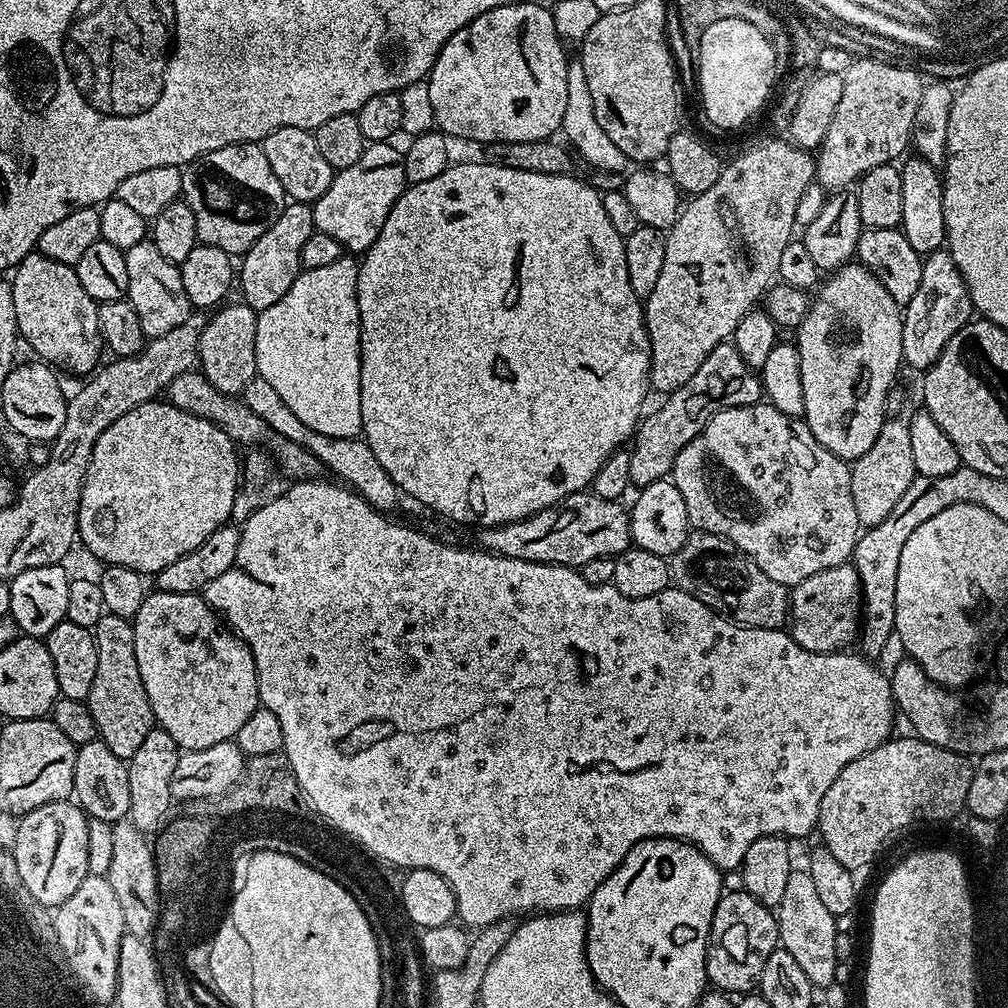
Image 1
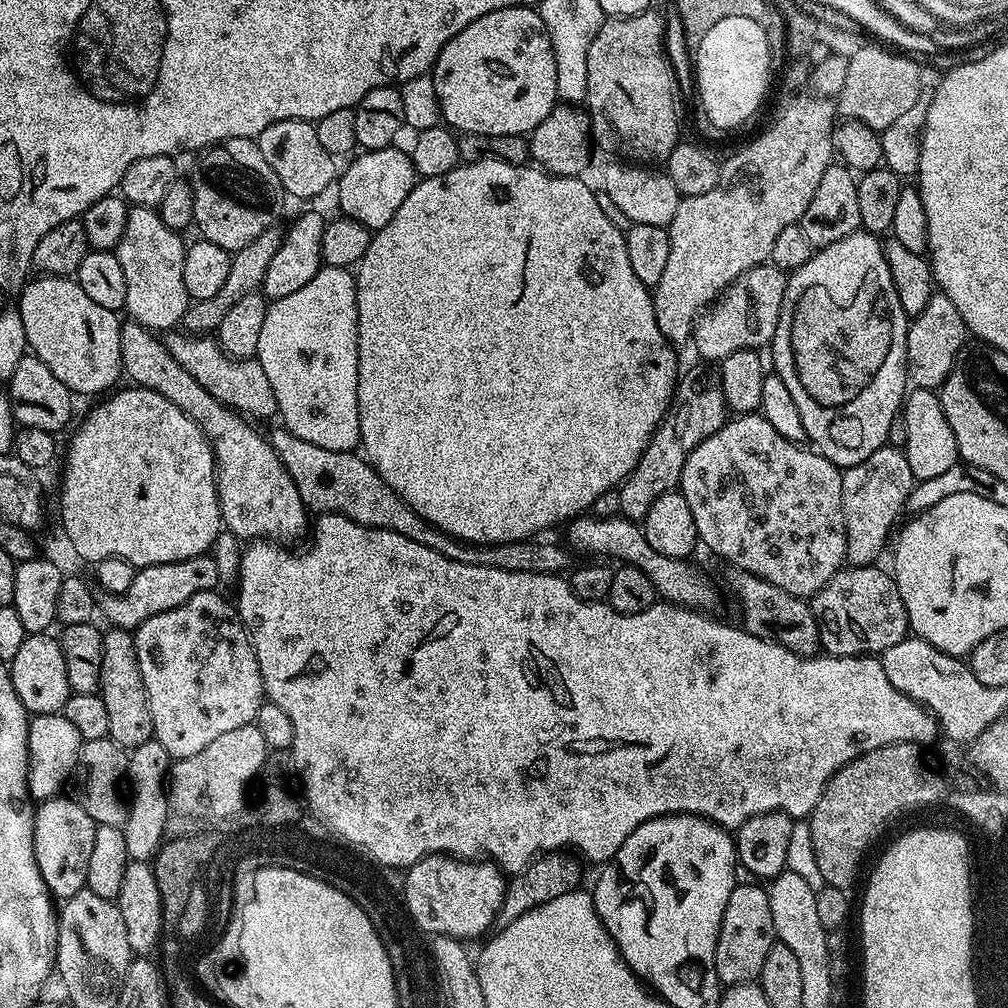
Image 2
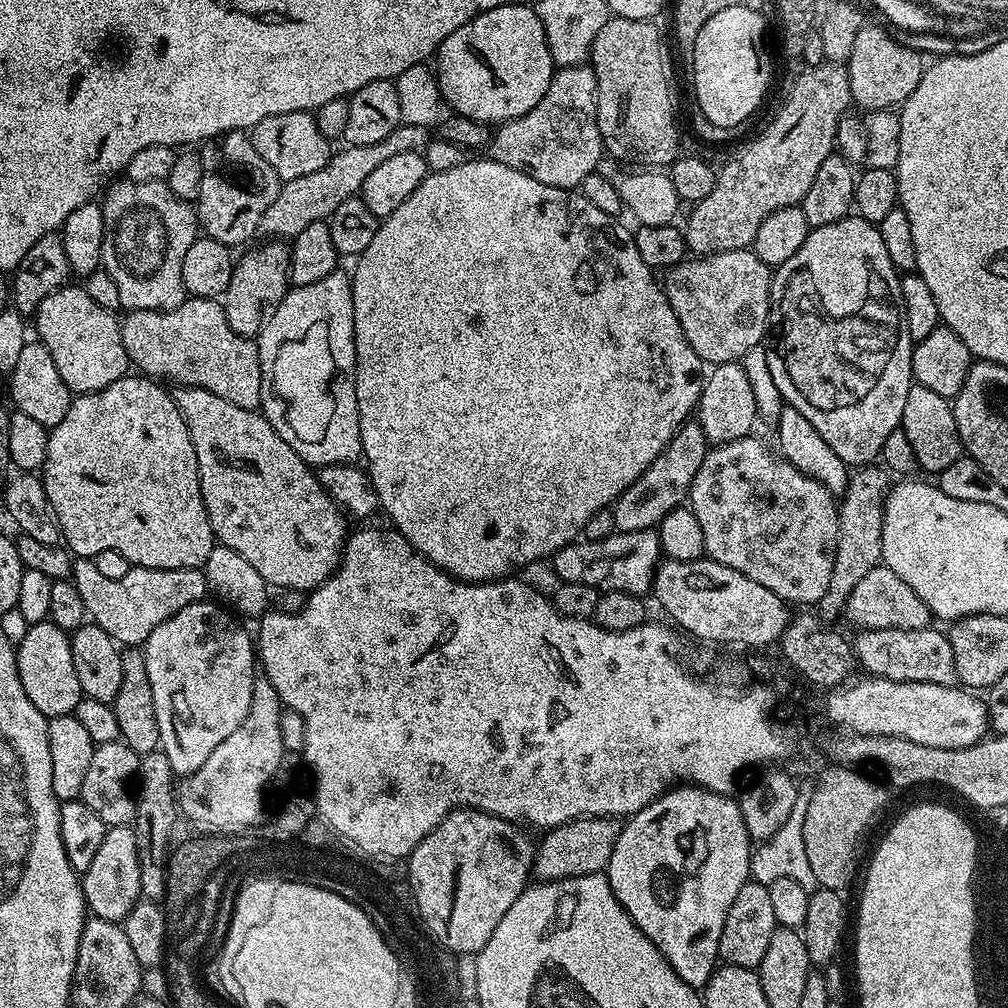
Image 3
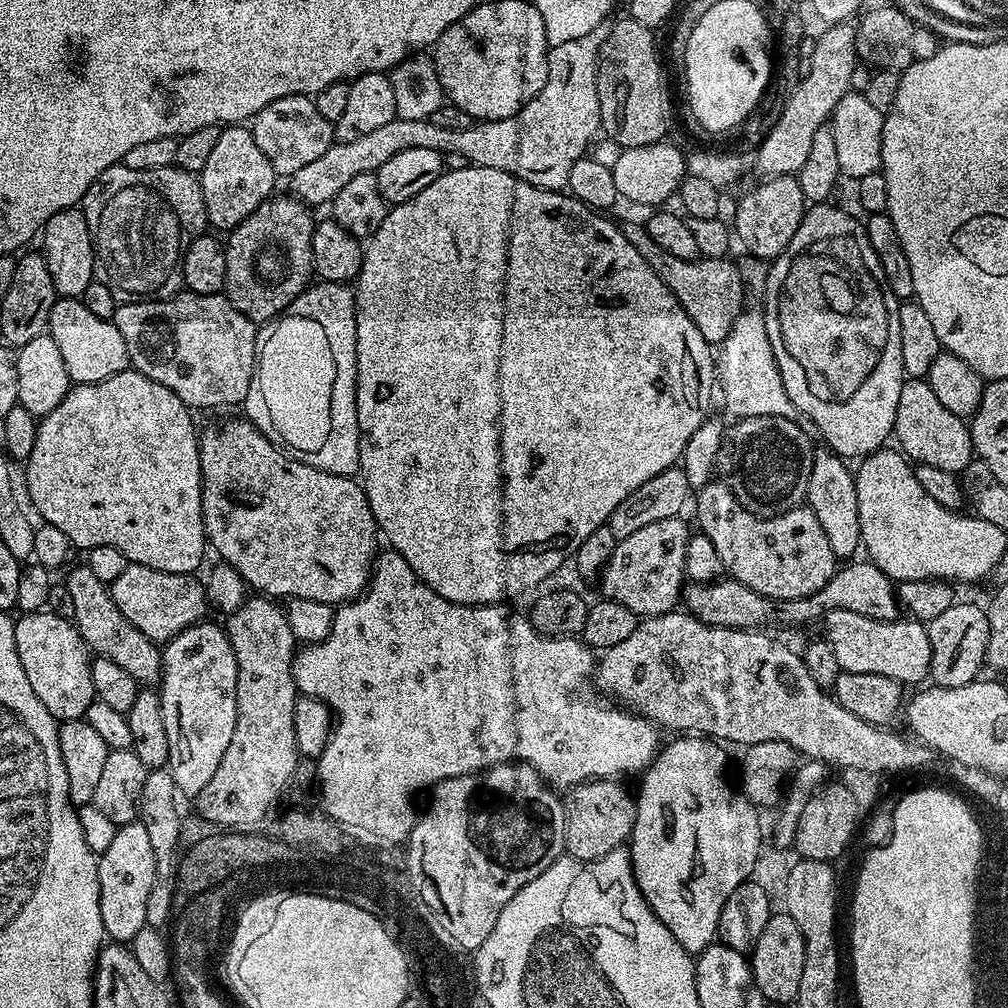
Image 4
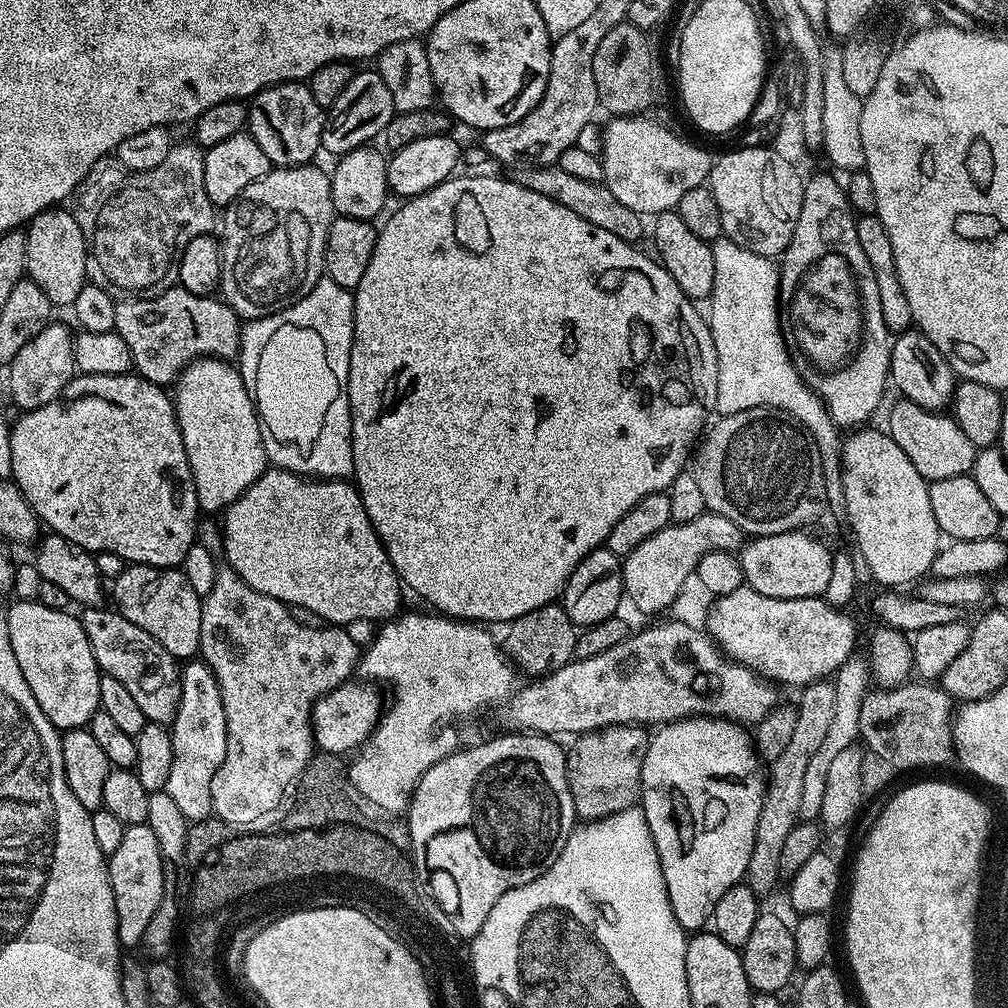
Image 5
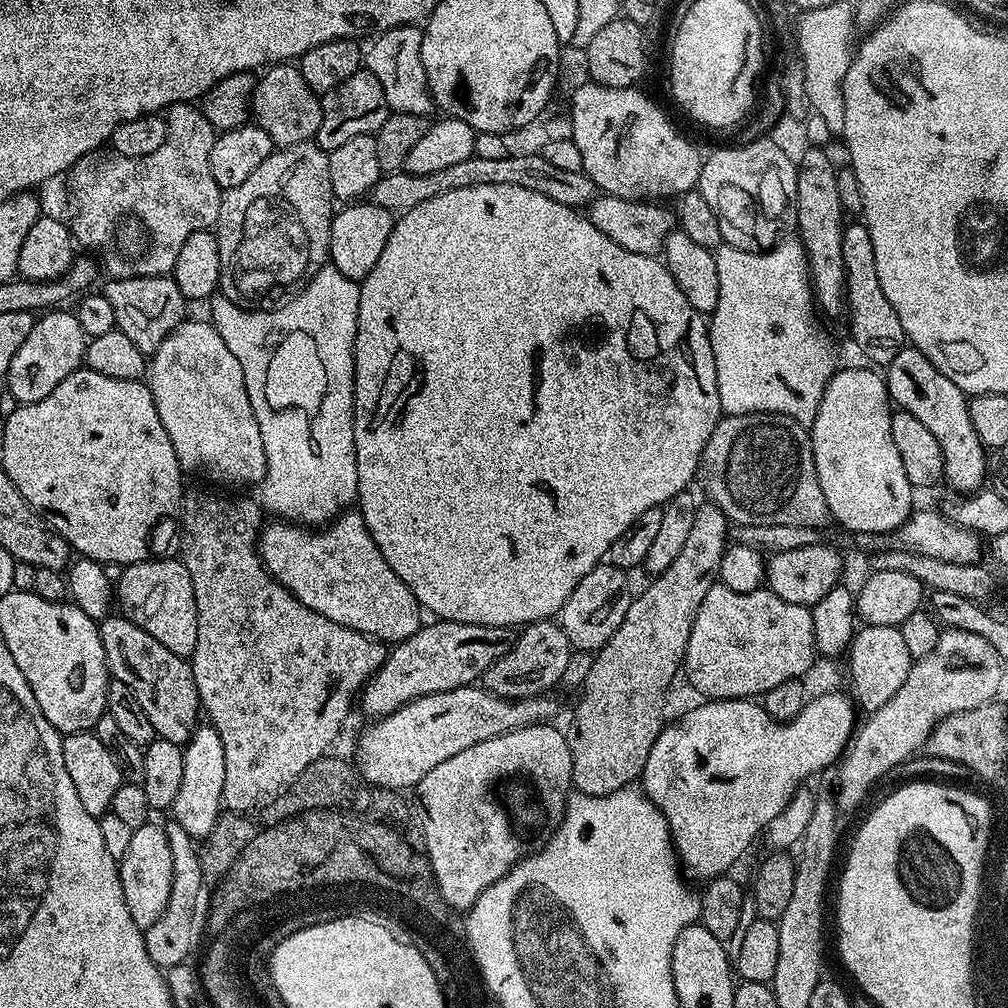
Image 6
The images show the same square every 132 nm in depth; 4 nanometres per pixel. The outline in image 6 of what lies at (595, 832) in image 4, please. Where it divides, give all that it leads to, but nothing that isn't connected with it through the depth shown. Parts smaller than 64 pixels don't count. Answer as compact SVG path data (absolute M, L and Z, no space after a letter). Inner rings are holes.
M711 502L701 503L694 518L694 530L690 530L678 558L674 558L666 570L659 572L653 579L656 581L641 596L633 595L626 618L622 618L622 626L618 626L610 642L602 645L600 651L593 655L590 674L583 682L580 701L572 712L572 725L566 728L575 791L587 796L605 796L641 779L650 746L654 746L661 728L666 724L664 699L668 696L668 687L676 671L681 671L698 606L702 606L702 598L706 598L707 592L718 583L722 554L729 544L730 521L723 510Z

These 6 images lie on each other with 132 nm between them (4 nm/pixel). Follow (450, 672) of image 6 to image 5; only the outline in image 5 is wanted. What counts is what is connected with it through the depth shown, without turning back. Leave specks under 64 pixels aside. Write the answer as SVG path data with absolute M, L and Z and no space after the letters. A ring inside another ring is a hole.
M345 682L316 700L312 707L312 739L320 752L348 754L372 735L382 715L381 689L372 682Z

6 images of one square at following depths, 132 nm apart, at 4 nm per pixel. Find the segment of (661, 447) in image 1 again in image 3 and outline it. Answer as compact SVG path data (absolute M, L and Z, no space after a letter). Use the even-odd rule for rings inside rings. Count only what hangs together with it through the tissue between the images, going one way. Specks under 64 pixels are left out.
M686 422L679 428L662 454L658 454L658 458L654 458L654 462L650 462L643 474L611 505L616 531L655 529L662 518L670 514L670 510L681 507L688 499L690 486L694 486L694 477L697 476L702 458L706 458L709 447L706 434L698 422Z

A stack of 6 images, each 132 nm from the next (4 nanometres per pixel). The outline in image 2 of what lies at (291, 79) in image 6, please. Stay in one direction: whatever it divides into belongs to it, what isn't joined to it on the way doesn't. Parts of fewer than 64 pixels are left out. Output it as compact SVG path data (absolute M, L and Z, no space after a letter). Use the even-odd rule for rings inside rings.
M283 120L273 122L255 137L258 150L262 150L262 158L266 158L266 166L274 170L280 179L280 185L289 197L297 196L300 200L308 200L311 196L320 196L331 189L338 179L337 157L331 156L318 143L316 125L310 120Z

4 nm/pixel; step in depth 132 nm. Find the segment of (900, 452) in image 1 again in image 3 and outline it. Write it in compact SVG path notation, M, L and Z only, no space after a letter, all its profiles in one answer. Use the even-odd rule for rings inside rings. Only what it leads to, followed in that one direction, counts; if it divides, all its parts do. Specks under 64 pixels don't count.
M860 466L849 475L846 490L838 500L840 521L838 550L834 554L834 574L830 574L830 586L818 605L818 615L824 622L836 619L839 621L843 617L844 607L854 586L858 586L862 577L870 574L870 570L881 563L882 518L884 499L888 497L889 487L889 473L880 466Z

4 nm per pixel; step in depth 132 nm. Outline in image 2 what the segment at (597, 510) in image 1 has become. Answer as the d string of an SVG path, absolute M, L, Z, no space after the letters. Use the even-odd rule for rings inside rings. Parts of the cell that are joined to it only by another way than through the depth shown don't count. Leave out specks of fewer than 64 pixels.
M581 514L571 521L567 528L566 544L573 553L585 552L588 555L585 557L588 558L617 556L617 561L633 564L654 582L657 597L663 598L669 604L680 604L683 608L697 610L712 610L720 600L711 578L702 569L695 568L688 560L666 558L666 554L658 554L658 550L654 550L654 546L646 542L643 527L635 520L627 520L621 515L599 520L591 514Z

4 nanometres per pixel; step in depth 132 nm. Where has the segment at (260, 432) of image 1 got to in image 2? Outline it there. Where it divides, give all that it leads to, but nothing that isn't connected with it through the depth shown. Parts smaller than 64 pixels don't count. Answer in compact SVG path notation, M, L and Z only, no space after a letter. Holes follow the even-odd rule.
M277 426L270 432L270 439L282 466L286 466L286 474L294 478L294 486L298 486L298 494L305 508L313 513L333 512L350 518L362 526L402 534L402 538L411 538L413 542L418 542L422 546L430 546L430 550L438 550L438 554L446 558L454 558L454 562L466 562L470 566L490 566L494 570L522 574L537 572L551 576L563 573L569 567L570 552L563 543L539 544L539 539L529 538L481 546L454 539L418 515L398 493L390 490L388 483L367 459L355 451L325 450L322 446L314 446L314 442L306 442L306 438L298 438L290 429L283 426Z

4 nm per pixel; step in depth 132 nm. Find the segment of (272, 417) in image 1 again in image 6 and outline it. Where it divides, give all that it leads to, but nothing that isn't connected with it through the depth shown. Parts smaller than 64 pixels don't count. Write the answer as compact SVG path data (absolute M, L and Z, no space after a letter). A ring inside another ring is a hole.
M139 276L125 280L109 279L107 283L108 285L102 288L102 294L110 302L110 307L114 309L117 329L122 334L126 334L126 338L130 338L130 342L134 342L134 346L138 346L138 350L142 350L146 354L156 352L162 346L165 338L186 318L186 312L184 312L186 301L182 290L178 290L175 280L168 276Z

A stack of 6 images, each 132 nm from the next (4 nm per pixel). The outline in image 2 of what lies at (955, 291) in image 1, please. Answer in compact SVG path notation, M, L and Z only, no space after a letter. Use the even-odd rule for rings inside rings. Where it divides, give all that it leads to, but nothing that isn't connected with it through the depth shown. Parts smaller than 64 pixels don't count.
M939 290L933 291L930 302L922 314L911 317L906 338L906 358L908 359L908 379L917 388L938 390L946 382L958 354L964 349L970 333L962 322L954 302Z

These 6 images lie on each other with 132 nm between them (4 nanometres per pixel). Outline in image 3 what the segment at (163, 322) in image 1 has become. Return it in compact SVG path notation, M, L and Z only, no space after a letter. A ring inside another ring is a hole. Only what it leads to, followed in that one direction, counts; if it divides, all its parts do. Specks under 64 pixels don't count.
M127 178L117 179L103 193L102 207L104 241L100 262L102 271L110 274L118 286L120 308L133 312L177 308L186 299L182 258L198 238L195 207L179 200L163 180L134 182Z

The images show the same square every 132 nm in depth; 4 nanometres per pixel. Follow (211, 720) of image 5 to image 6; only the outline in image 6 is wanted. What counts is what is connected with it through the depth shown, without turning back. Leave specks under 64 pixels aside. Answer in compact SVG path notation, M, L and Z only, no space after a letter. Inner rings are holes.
M204 722L199 725L187 744L183 745L184 757L182 758L182 786L178 786L178 798L174 798L170 809L171 819L186 834L194 838L203 838L214 830L218 818L222 815L222 805L224 803L224 779L226 778L226 758L222 754L222 738L218 738L218 730L214 730L212 725Z

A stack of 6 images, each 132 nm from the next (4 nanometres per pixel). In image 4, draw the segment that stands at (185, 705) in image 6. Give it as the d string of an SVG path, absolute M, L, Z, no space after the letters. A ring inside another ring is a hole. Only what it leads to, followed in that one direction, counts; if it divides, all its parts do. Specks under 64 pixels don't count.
M80 562L77 568L71 568L67 569L68 577L63 577L62 583L66 586L66 590L70 590L70 599L74 601L74 614L71 619L76 629L80 631L80 637L83 638L85 644L96 656L105 656L110 658L110 662L122 666L122 670L126 670L126 674L130 674L130 678L134 678L137 684L141 686L159 685L162 671L161 645L157 641L146 638L146 634L142 634L142 630L138 630L138 626L134 626L134 622L130 622L130 618L126 618L126 614L118 610L118 606L114 606L114 598L109 585L98 582L98 578L90 574L87 563Z

